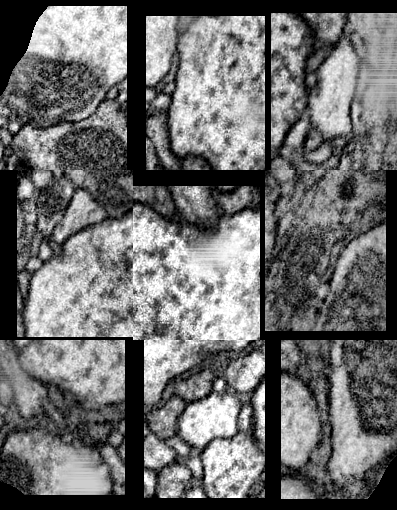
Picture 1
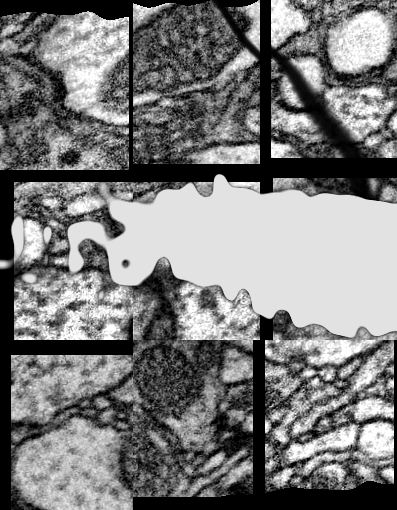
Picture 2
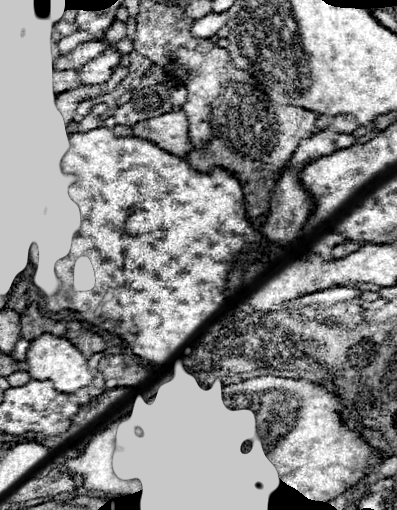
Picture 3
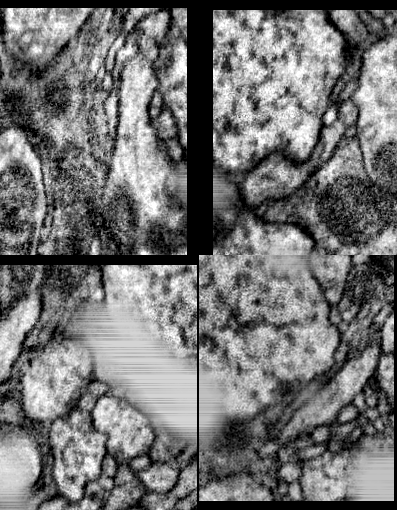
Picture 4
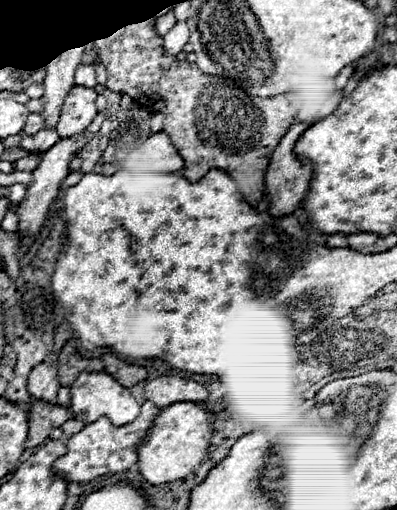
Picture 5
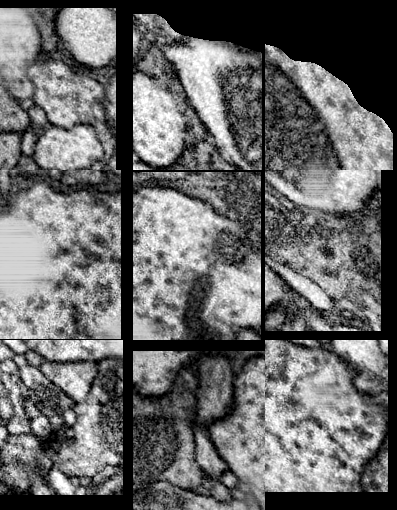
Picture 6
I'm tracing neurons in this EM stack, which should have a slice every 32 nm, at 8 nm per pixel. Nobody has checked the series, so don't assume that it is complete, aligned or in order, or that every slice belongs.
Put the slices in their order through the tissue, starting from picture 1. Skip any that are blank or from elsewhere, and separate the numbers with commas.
1, 2, 6, 3, 4, 5

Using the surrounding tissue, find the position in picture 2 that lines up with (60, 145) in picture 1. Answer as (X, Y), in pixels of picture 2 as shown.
(178, 410)

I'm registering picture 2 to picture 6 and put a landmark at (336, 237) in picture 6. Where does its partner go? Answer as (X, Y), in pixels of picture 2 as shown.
(67, 141)

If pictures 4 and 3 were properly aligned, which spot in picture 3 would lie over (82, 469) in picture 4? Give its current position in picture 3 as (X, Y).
(18, 404)

